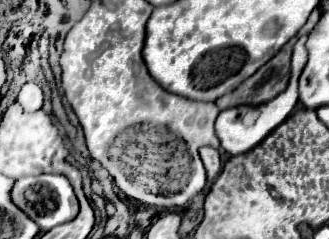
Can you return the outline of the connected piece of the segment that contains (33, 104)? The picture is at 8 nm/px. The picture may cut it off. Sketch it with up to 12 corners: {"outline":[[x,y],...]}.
{"outline":[[28,82],[18,94],[26,112],[42,110],[42,90]]}

